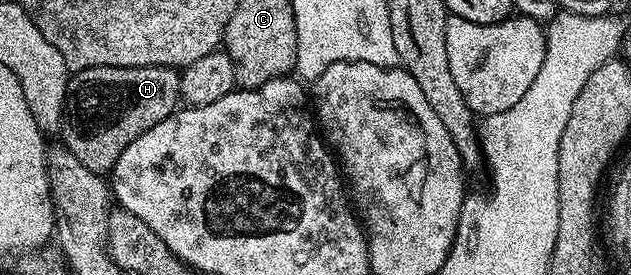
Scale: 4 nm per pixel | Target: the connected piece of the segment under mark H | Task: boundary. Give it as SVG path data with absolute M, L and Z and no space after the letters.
M89 66L87 70L72 72L68 79L67 94L64 99L62 144L70 153L77 155L77 159L81 159L81 163L89 171L100 175L110 174L121 151L125 151L125 147L133 143L137 135L145 135L149 127L157 127L161 119L176 112L181 101L179 75L178 68L169 66L125 67L124 69L119 66Z

